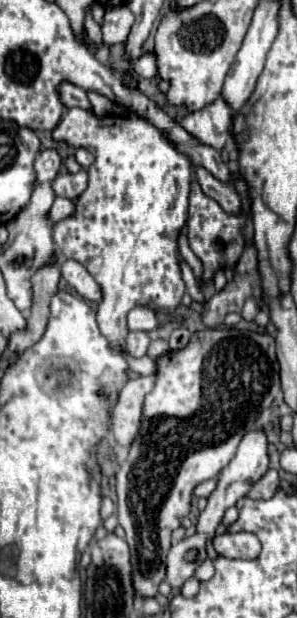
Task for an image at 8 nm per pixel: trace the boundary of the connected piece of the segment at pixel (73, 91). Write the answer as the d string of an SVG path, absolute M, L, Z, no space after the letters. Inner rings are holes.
M61 82L59 88L57 88L57 94L61 96L61 102L63 102L65 108L73 108L73 106L91 108L87 92L83 88L77 88L77 86L69 84L69 82Z

